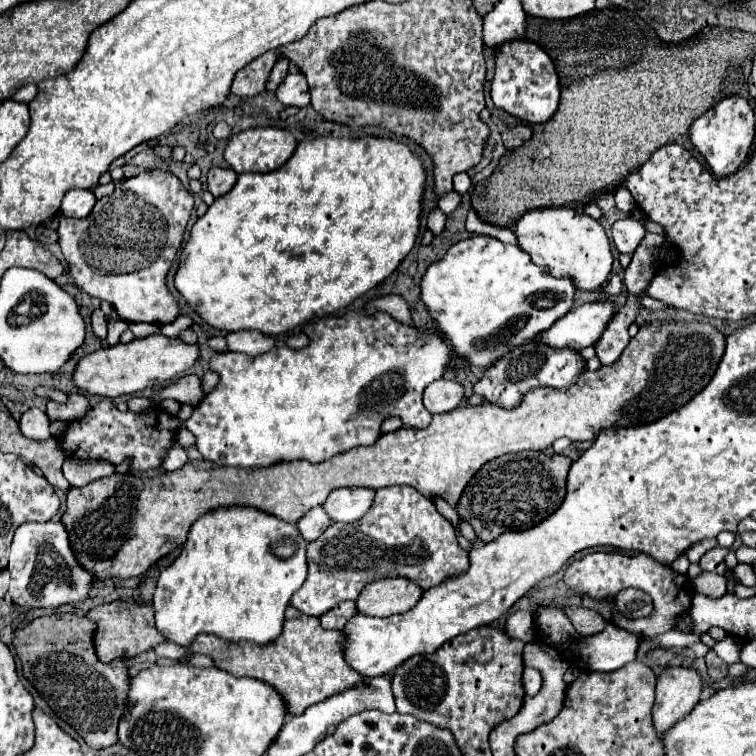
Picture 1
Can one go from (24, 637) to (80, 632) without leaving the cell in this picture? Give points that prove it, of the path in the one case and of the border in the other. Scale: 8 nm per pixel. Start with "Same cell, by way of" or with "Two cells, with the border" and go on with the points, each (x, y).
Same cell, by way of (52, 636)

